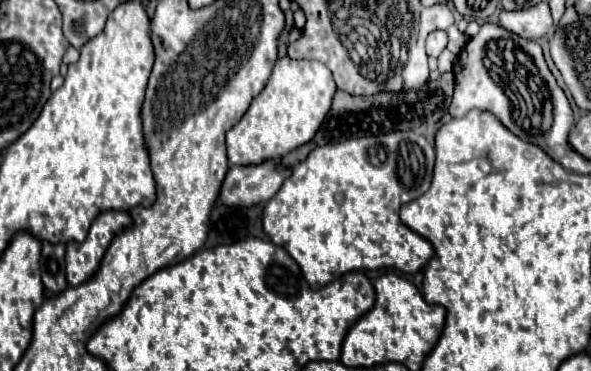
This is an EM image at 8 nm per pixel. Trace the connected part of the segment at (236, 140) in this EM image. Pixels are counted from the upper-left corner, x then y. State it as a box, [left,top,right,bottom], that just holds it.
[227,56,335,166]

